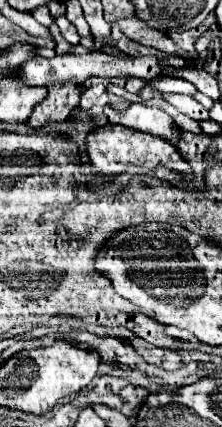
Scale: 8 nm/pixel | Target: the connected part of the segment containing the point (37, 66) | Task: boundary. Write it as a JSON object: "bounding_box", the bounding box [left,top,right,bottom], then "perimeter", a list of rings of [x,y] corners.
{"bounding_box":[21,52,185,86],"perimeter":[[[89,52],[83,56],[55,56],[55,58],[31,58],[23,64],[21,74],[27,80],[27,84],[31,86],[47,86],[47,84],[55,84],[55,82],[85,82],[87,76],[137,76],[137,78],[153,78],[153,76],[161,76],[159,66],[161,64],[171,64],[171,66],[185,66],[183,60],[179,58],[171,58],[171,60],[159,60],[159,58],[111,58],[103,52]]]}

